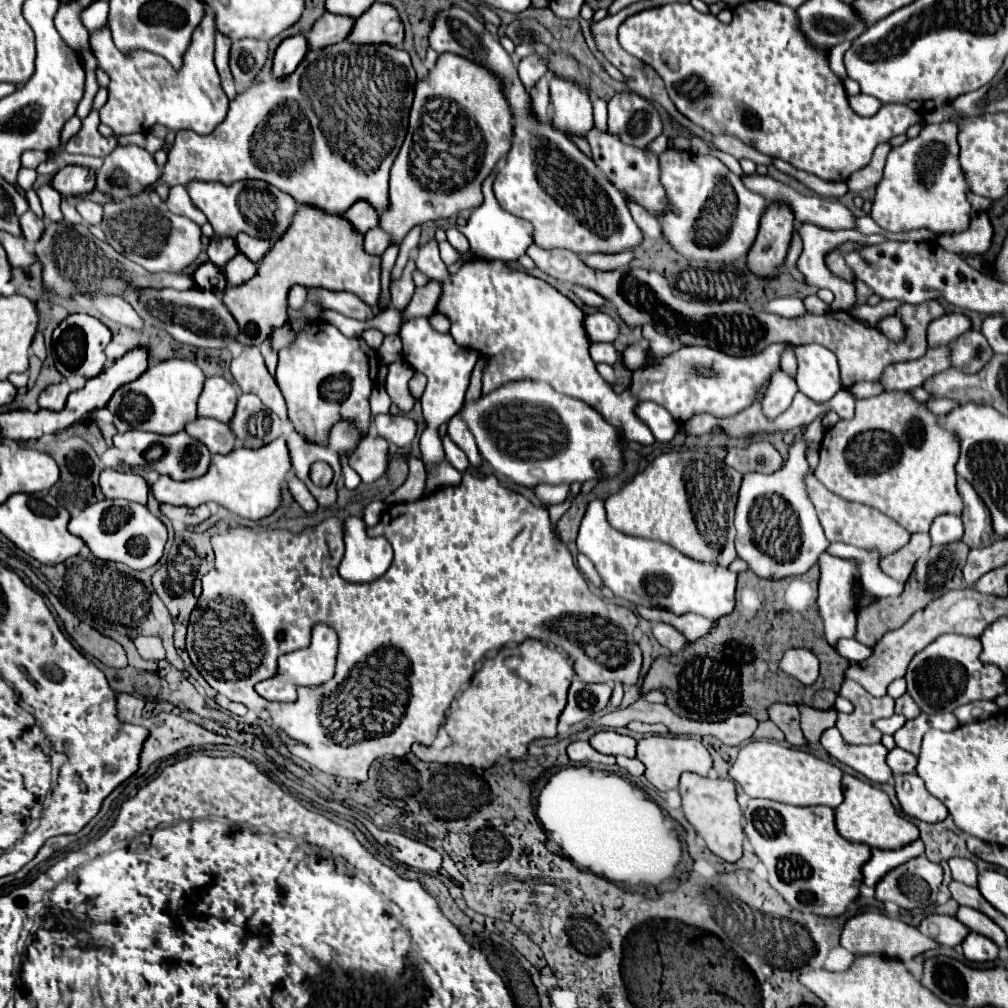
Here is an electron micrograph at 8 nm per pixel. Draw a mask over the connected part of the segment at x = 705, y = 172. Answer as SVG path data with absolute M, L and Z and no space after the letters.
M668 148L660 154L660 170L668 202L672 208L680 210L678 216L668 212L660 218L664 236L676 252L692 260L726 264L738 260L752 248L760 216L768 206L764 196L748 190L740 176L710 154L700 156Z

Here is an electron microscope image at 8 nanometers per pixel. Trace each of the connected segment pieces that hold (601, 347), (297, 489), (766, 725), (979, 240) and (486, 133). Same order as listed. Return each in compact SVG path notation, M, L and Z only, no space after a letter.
M594 342L594 344L590 346L590 354L592 354L592 360L594 360L596 364L606 362L606 364L614 366L614 364L620 360L620 356L618 356L614 344L600 344L600 342Z
M288 474L288 490L292 492L292 498L302 506L302 510L314 512L318 508L318 504L314 502L314 498L308 492L308 488L304 486L304 482L300 482L294 474Z
M760 722L758 724L758 730L754 732L754 740L776 740L776 742L782 742L784 736L782 736L782 730L774 724L774 722Z
M984 212L974 214L972 226L964 230L964 234L954 236L940 236L938 244L956 254L984 254L990 248L992 240L992 226Z
M442 54L430 74L416 84L408 134L390 170L390 208L380 216L380 226L392 234L394 242L400 242L416 224L448 220L462 210L480 206L484 200L480 190L484 178L496 162L508 154L512 144L512 110L500 84L492 72L456 54Z

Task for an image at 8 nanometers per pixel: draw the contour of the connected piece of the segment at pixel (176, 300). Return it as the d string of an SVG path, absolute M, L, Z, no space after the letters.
M126 286L120 296L140 314L148 326L166 330L178 342L198 348L228 348L236 342L238 324L222 300L210 290L136 290L136 286Z

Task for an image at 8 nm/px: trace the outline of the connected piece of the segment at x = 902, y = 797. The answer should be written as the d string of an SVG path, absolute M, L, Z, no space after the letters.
M904 774L896 778L896 796L904 814L924 820L942 822L948 816L946 806L936 800L924 786L918 774Z

